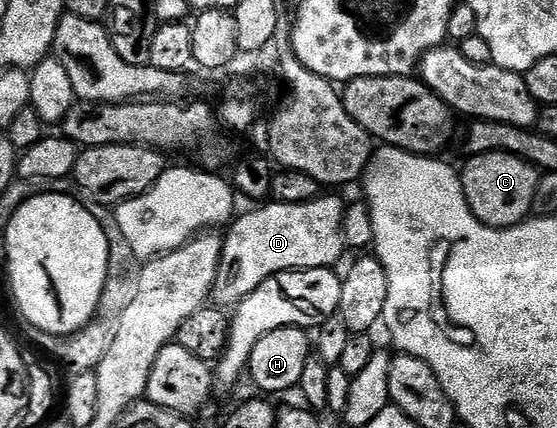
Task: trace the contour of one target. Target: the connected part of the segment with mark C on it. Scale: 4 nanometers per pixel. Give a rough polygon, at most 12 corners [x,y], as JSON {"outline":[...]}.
{"outline":[[511,153],[461,169],[482,225],[512,229],[532,216],[540,170]]}

